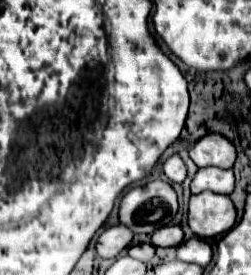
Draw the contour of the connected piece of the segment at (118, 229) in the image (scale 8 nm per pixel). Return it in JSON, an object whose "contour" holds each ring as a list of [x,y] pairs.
{"contour":[[[123,224],[107,228],[97,240],[97,252],[101,258],[117,258],[133,240],[133,232]]]}

